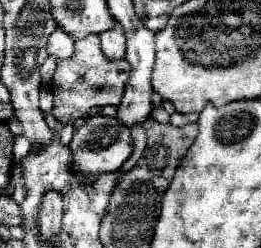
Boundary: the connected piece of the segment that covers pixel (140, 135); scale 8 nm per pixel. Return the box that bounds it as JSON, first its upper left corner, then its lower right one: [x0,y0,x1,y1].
[123,127,147,171]

